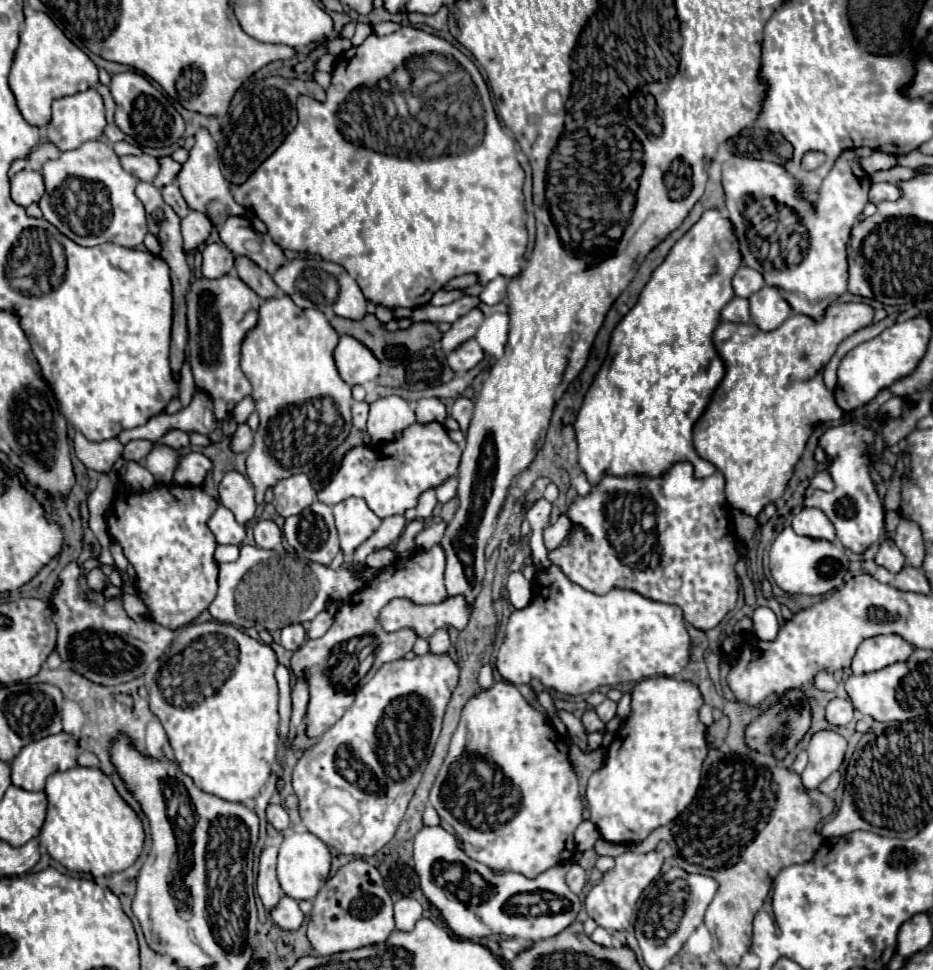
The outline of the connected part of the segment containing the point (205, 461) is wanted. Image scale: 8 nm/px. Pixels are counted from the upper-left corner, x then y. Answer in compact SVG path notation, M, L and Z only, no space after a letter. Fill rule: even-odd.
M191 452L175 468L173 482L177 486L187 486L187 488L201 486L209 470L211 470L211 460L199 452Z

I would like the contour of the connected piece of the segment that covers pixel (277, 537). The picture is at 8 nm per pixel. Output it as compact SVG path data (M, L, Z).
M259 520L255 524L255 542L261 548L277 548L281 544L281 530L273 520Z

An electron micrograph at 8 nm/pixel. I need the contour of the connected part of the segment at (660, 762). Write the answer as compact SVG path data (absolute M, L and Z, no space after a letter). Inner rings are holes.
M657 676L641 680L633 686L631 714L625 724L617 730L615 740L607 748L605 764L591 774L587 784L587 804L591 812L591 822L597 826L599 834L605 840L621 844L641 842L655 828L673 822L677 814L691 804L691 798L695 798L695 790L701 782L703 758L707 756L707 726L697 716L701 704L703 696L699 688L689 680Z

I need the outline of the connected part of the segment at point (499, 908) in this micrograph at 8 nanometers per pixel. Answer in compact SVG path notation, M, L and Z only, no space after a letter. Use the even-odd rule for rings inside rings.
M425 826L415 836L413 858L415 858L415 872L419 876L423 896L443 914L447 926L459 938L477 940L477 938L483 938L489 934L505 934L509 938L519 936L519 938L525 938L527 942L539 942L539 940L551 938L551 936L559 934L561 930L565 930L577 918L577 914L581 910L581 902L579 902L577 894L567 890L567 884L565 884L565 874L569 870L569 864L559 864L559 866L539 874L537 878L527 878L517 872L507 872L507 874L497 876L491 870L487 870L487 866L483 866L481 862L471 860L461 850L457 838L453 834L449 834L447 830L443 830L441 826L431 826L431 828ZM473 872L479 874L479 880L475 880L475 878L471 880Z

